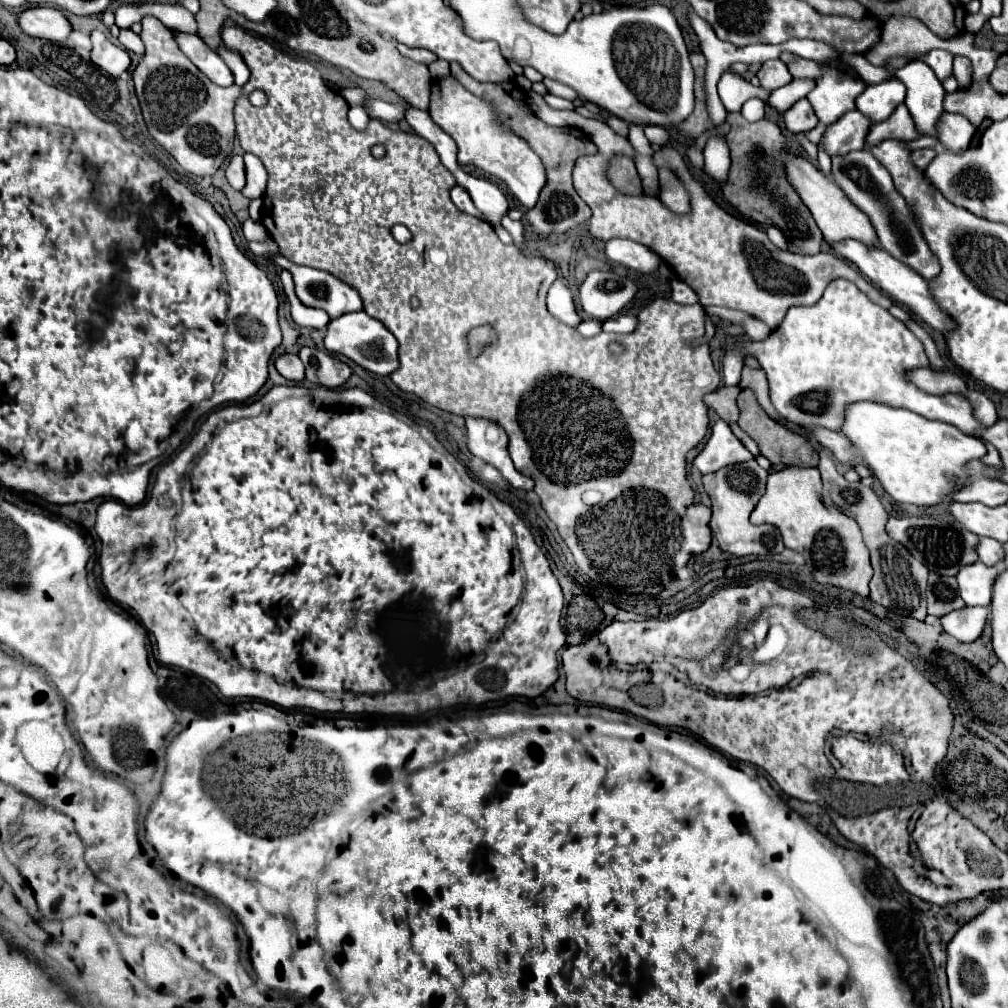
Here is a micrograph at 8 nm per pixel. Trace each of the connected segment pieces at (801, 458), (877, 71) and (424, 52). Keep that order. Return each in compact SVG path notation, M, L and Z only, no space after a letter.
M749 389L741 391L739 397L737 397L737 405L739 405L739 413L741 413L739 415L739 427L759 445L761 455L767 457L773 465L783 465L783 467L817 467L819 455L817 455L815 447L811 447L811 443L805 437L801 437L797 433L791 433L789 429L785 429L777 421L769 419L767 413L757 403L753 391L749 391Z
M842 54L841 60L852 67L867 84L878 84L885 79L893 78L886 67L876 67L870 64L864 55Z
M397 45L397 49L399 49L401 55L409 57L413 61L425 63L425 65L429 65L429 63L433 63L437 59L437 55L433 51L429 51L429 49L411 49L411 47L405 47L405 45Z

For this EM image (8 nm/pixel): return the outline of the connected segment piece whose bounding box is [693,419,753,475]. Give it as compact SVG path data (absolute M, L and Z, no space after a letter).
M719 419L713 425L707 445L695 457L693 463L705 475L705 473L713 473L725 465L733 465L733 463L741 463L741 461L749 461L749 459L753 459L753 455L733 435L730 426Z

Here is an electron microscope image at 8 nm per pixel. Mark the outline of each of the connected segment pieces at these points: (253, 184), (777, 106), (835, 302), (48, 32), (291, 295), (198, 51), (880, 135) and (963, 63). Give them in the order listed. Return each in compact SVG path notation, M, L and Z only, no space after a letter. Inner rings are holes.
M245 153L243 155L245 159L245 173L247 173L247 183L245 187L241 189L241 193L247 197L247 199L257 199L265 193L265 185L267 185L267 171L261 163L259 157L251 155L251 153Z
M795 79L795 81L787 83L785 87L775 89L775 91L769 95L767 105L769 105L769 107L775 111L775 113L783 115L783 113L785 113L785 111L787 111L791 105L795 105L799 99L807 97L807 93L809 93L813 87L815 87L815 81Z
M835 279L825 289L823 297L813 307L791 307L783 319L783 323L765 339L765 341L737 341L731 351L723 357L723 384L738 385L741 367L747 357L755 357L769 381L769 397L787 421L797 423L801 427L821 425L827 429L839 429L843 407L855 401L879 401L891 407L909 409L927 419L937 419L959 427L963 433L973 435L983 429L973 419L971 405L961 395L927 395L919 391L915 385L905 381L905 371L915 367L927 367L929 359L923 351L921 341L907 329L905 323L897 321L889 311L871 303L865 293L861 293L851 281Z
M29 7L17 15L17 23L29 37L41 35L47 41L63 41L69 35L69 21L53 7Z
M281 271L281 283L283 283L283 291L289 299L291 305L291 317L299 327L311 327L311 329L323 329L329 323L329 315L325 315L321 309L313 309L313 307L305 307L295 291L293 291L293 279L289 271Z
M175 31L175 39L177 39L181 51L191 59L191 63L201 73L205 73L215 85L221 85L221 87L233 85L233 73L229 71L229 67L197 35L189 35L189 33Z
M901 103L889 119L885 119L883 123L873 123L869 127L869 133L865 139L865 149L871 149L871 145L877 145L887 139L899 139L899 141L907 143L917 137L919 137L919 133L915 131L913 119L911 119L907 107Z
M955 55L955 59L953 59L953 75L955 75L959 87L965 89L965 85L969 85L971 75L973 75L971 61L967 57L963 57L963 55Z

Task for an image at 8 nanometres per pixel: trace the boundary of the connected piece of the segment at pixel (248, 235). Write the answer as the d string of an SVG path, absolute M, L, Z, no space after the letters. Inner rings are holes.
M247 219L242 225L243 233L247 241L263 242L267 239L267 231L261 221Z

